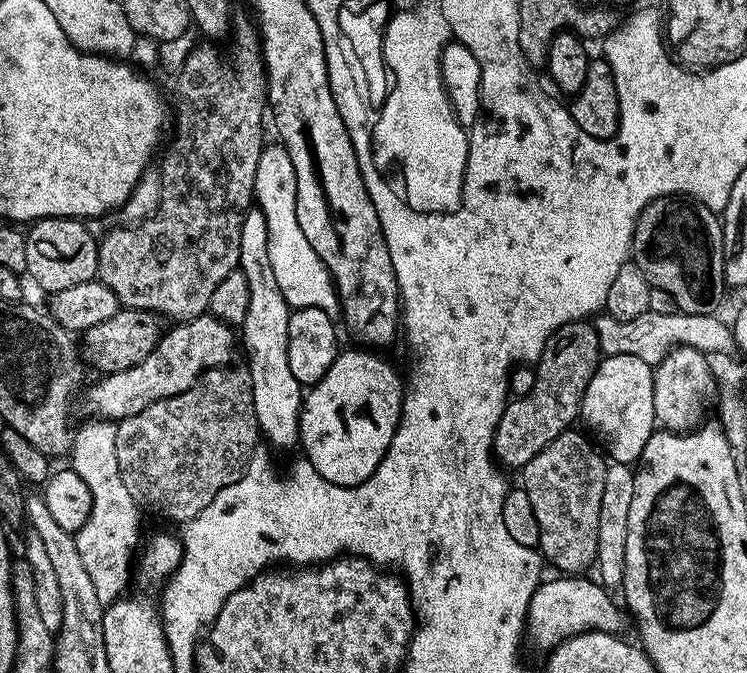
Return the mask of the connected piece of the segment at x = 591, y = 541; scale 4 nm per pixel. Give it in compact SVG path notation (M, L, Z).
M576 428L564 431L539 451L522 469L522 487L534 509L539 528L539 551L565 575L581 575L596 561L599 511L602 506L603 483L608 465L605 455L590 444Z

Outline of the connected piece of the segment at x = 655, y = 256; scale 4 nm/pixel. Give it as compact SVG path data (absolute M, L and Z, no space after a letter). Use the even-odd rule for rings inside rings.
M659 196L642 210L632 235L631 259L649 284L666 290L686 314L719 313L724 300L724 225L705 204L684 196Z

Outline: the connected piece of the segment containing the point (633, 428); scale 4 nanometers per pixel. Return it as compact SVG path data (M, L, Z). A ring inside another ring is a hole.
M612 355L603 357L599 368L587 386L581 408L581 419L594 430L599 440L604 444L603 449L617 464L631 464L639 461L644 452L646 442L656 430L656 415L654 414L653 365L642 358L633 355Z

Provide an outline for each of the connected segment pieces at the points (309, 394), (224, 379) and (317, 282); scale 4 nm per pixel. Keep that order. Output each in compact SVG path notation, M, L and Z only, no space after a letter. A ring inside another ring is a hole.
M360 350L364 352L344 352L341 351L337 355L336 360L330 366L330 370L326 370L326 374L314 385L307 389L304 398L304 407L300 409L300 438L299 443L304 444L303 455L312 463L314 470L318 470L318 474L322 474L322 478L326 478L330 482L340 484L344 488L353 488L355 484L366 482L374 474L374 470L382 462L382 458L386 454L386 450L390 446L390 442L396 433L396 427L400 425L400 411L404 405L404 393L406 391L405 381L402 376L396 373L396 368L388 360L383 360L383 355L377 354L372 350Z
M232 367L203 372L190 390L154 402L146 406L146 410L115 425L118 470L122 474L122 482L126 482L126 490L130 490L130 498L141 509L149 508L183 526L198 518L198 514L202 514L202 510L206 510L206 506L210 506L226 486L238 482L248 469L262 433L256 421L252 379L243 367Z
M269 143L258 162L254 200L262 214L266 214L266 230L270 230L270 266L274 266L274 279L289 308L317 308L335 317L341 311L340 297L328 267L318 258L314 246L306 242L302 226L298 226L295 180L288 151L279 143Z

